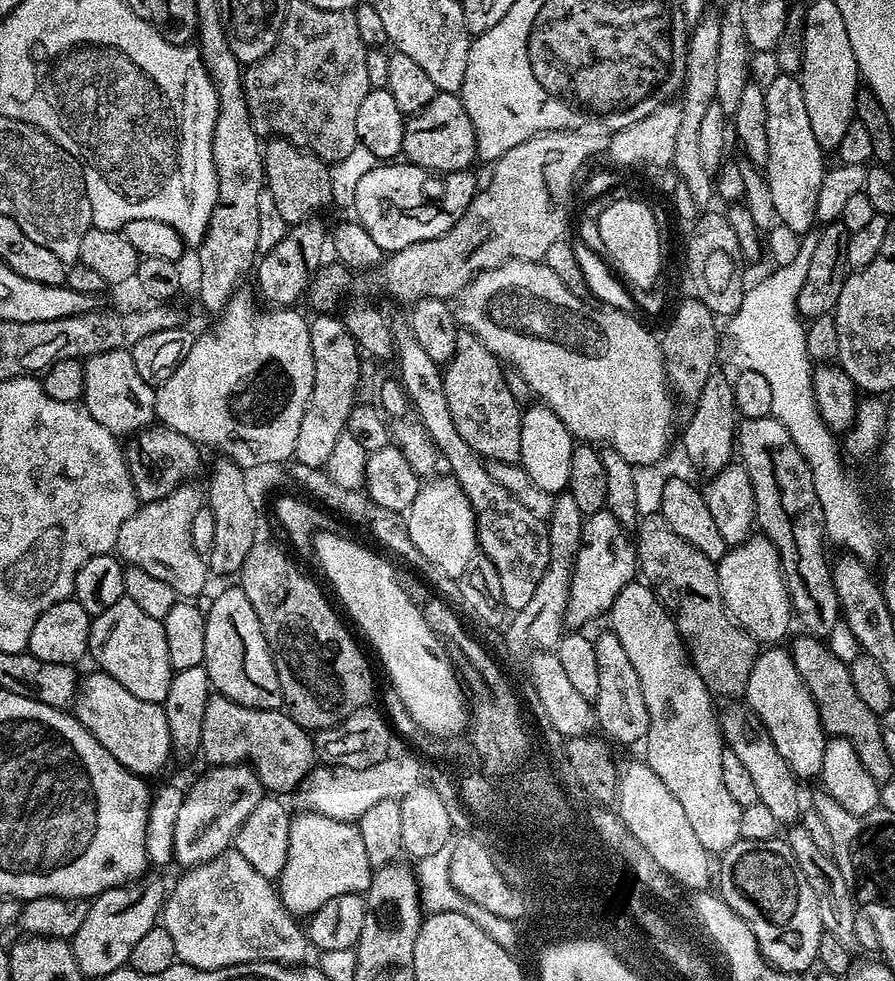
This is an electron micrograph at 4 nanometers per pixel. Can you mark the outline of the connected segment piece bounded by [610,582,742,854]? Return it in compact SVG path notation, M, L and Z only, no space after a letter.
M633 582L626 585L618 598L614 598L611 616L610 630L616 635L618 642L622 642L630 662L634 662L638 682L642 682L642 698L646 698L648 734L642 744L642 749L648 755L645 756L646 762L652 767L654 774L658 774L658 778L666 782L666 790L670 790L670 794L678 798L698 842L702 842L702 846L710 854L723 854L740 839L742 814L738 802L734 802L734 797L726 791L722 779L722 754L726 745L724 733L720 730L718 711L712 705L713 693L708 691L706 682L692 664L672 616L647 583Z

